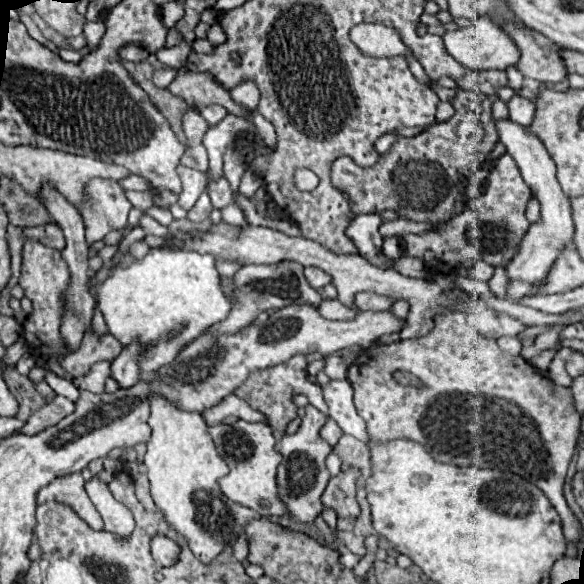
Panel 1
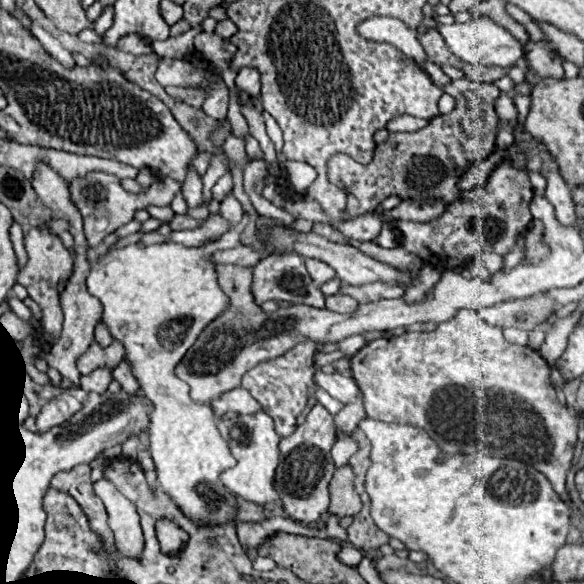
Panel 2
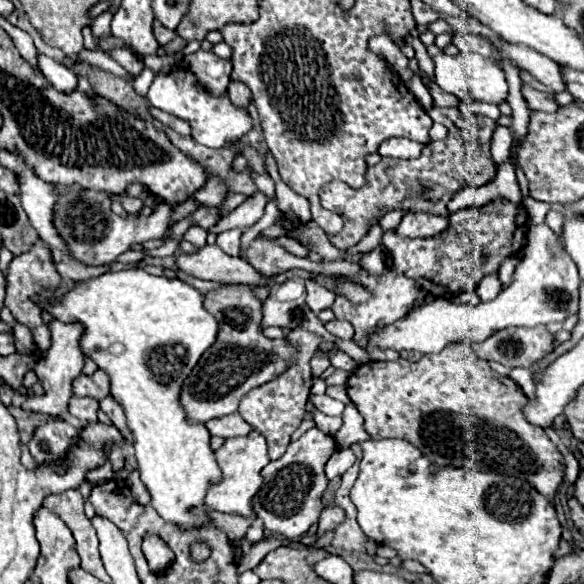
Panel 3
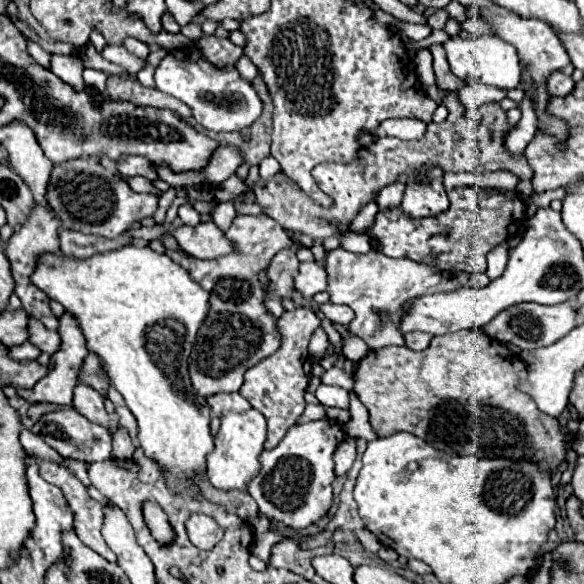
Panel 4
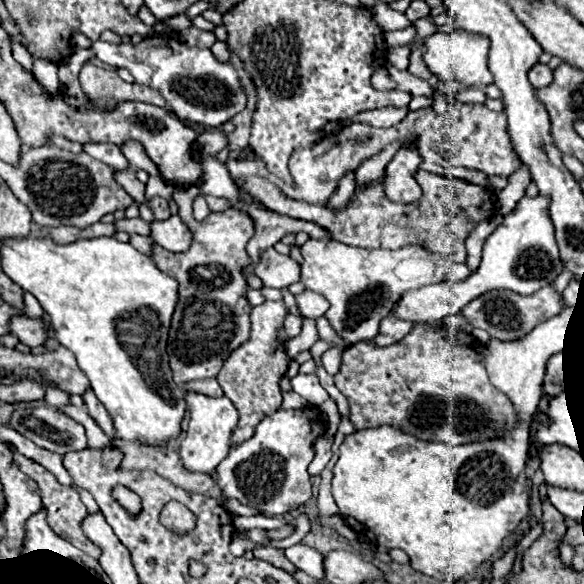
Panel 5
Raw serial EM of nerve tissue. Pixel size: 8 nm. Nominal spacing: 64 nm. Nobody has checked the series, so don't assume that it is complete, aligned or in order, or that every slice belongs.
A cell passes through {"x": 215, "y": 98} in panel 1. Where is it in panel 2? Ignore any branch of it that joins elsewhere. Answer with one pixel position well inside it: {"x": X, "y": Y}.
{"x": 194, "y": 97}

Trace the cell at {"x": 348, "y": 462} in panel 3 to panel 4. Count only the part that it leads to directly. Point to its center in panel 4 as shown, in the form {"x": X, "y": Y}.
{"x": 346, "y": 454}

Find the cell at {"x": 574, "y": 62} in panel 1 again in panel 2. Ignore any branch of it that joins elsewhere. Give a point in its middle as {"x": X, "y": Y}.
{"x": 571, "y": 48}

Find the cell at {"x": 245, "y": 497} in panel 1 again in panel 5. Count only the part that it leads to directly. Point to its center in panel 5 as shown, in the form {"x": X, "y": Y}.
{"x": 203, "y": 448}

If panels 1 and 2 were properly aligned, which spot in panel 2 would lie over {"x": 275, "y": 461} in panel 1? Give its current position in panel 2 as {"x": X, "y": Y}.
{"x": 281, "y": 454}

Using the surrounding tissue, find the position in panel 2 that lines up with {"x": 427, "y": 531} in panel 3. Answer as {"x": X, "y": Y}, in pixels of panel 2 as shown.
{"x": 435, "y": 521}

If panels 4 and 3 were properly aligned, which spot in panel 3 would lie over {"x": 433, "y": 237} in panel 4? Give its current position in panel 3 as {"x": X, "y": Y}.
{"x": 433, "y": 253}

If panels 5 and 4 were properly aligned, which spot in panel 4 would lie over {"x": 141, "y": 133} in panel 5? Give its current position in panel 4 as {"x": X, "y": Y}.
{"x": 166, "y": 143}

